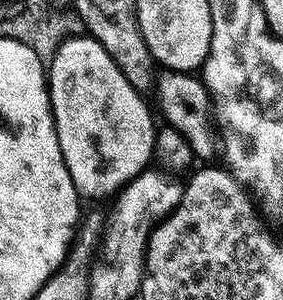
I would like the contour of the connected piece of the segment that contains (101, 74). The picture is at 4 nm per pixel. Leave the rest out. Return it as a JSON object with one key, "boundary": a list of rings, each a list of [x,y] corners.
{"boundary":[[[91,36],[69,37],[61,43],[47,71],[50,108],[53,110],[57,141],[69,176],[79,197],[104,198],[115,195],[151,163],[157,125],[139,89],[132,86],[113,62],[111,55]]]}

